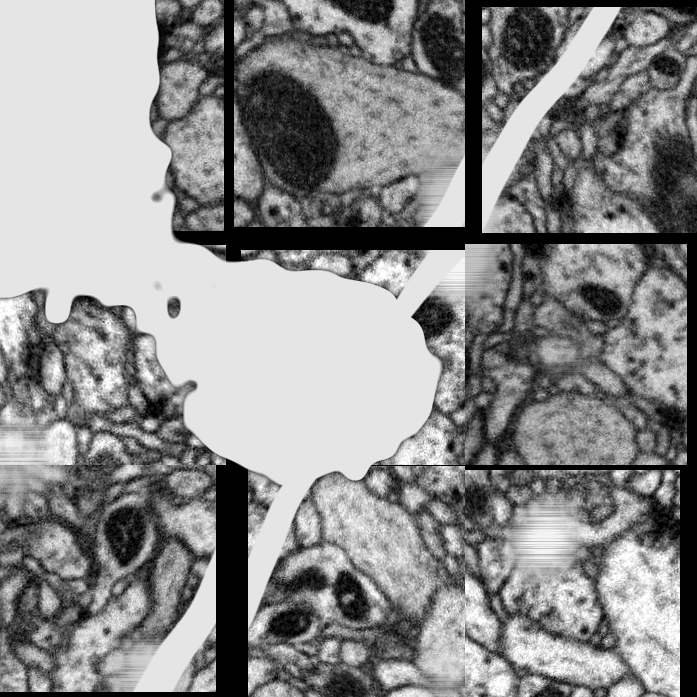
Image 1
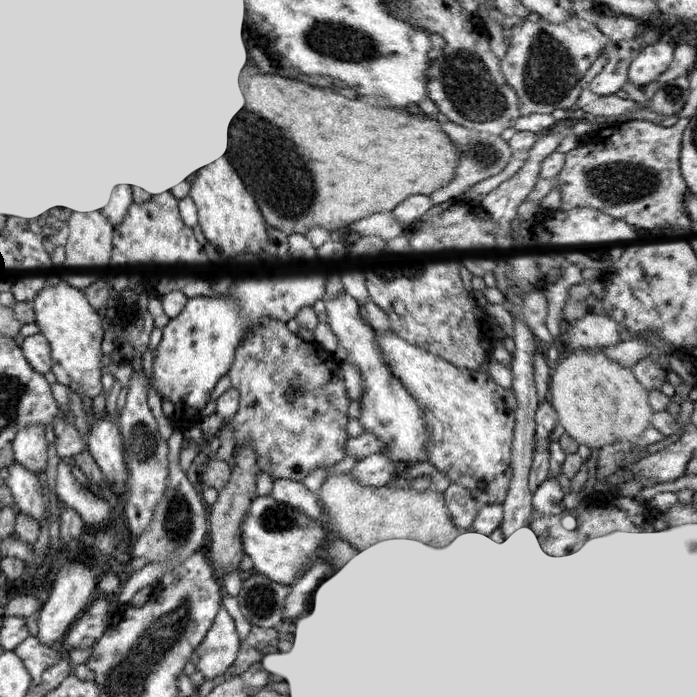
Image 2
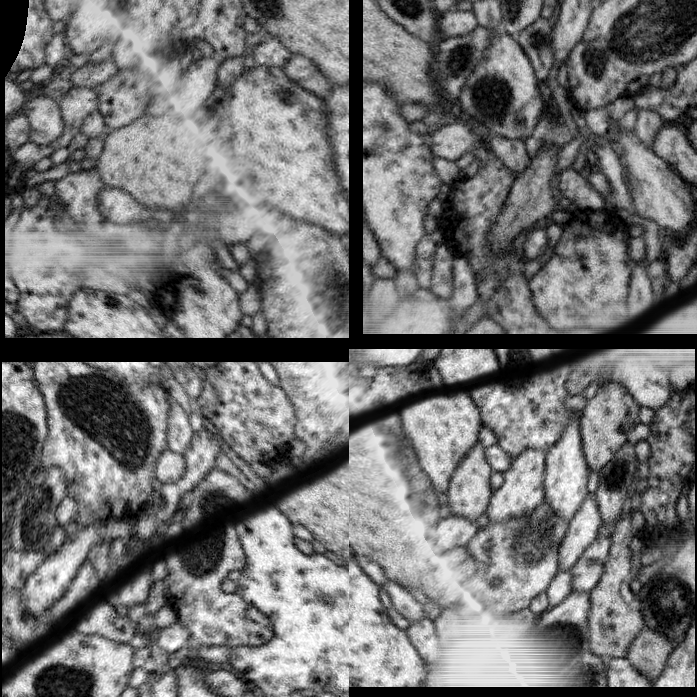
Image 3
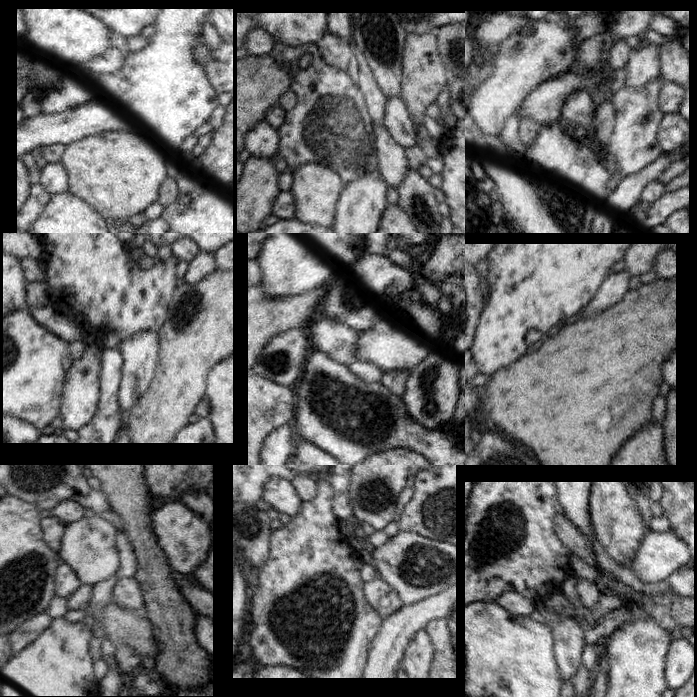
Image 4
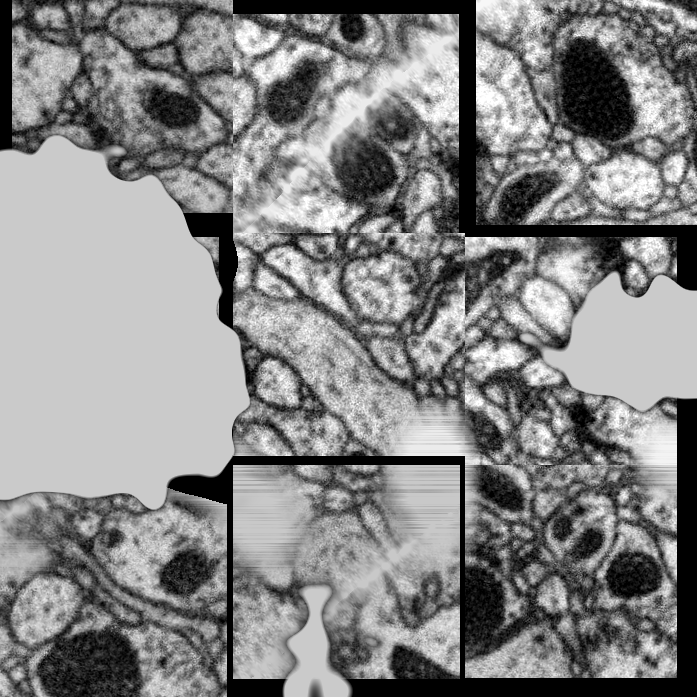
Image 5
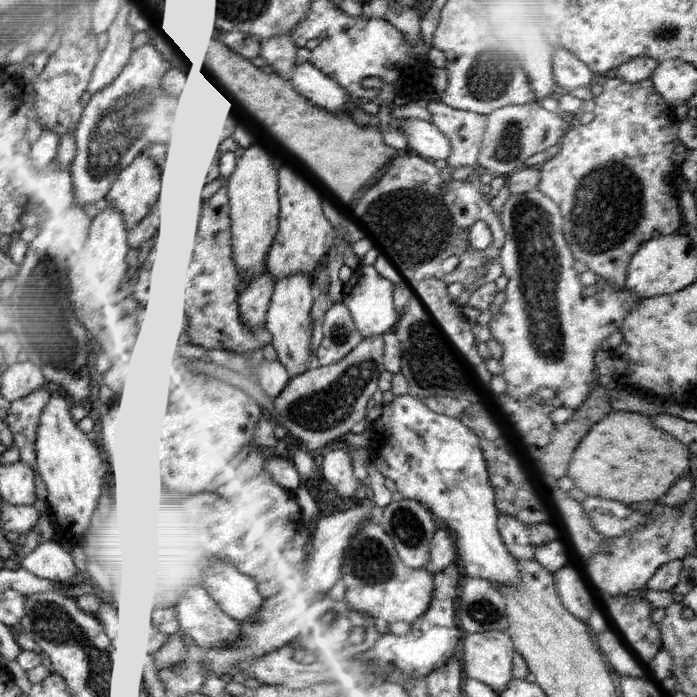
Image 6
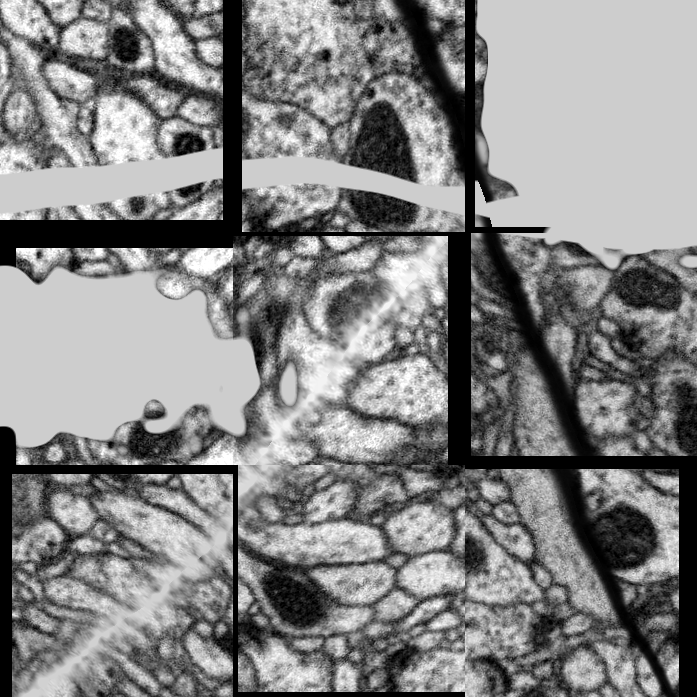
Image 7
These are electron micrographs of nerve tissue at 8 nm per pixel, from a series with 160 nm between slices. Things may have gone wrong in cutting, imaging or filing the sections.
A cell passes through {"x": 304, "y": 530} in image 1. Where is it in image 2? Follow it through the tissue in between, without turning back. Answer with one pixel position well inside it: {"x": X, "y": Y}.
{"x": 290, "y": 492}

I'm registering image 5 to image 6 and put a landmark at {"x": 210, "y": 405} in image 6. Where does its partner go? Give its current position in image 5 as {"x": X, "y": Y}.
{"x": 32, "y": 75}

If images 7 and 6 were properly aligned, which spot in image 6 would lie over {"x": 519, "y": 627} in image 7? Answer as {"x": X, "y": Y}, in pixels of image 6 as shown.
{"x": 78, "y": 62}

